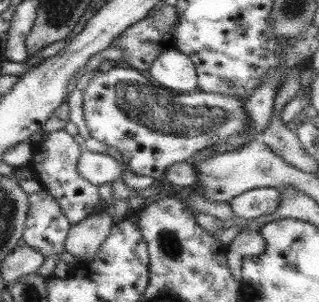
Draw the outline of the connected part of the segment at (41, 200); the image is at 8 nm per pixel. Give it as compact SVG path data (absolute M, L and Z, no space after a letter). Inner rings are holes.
M45 191L27 194L27 213L22 238L43 257L57 257L63 251L69 226L58 203Z

